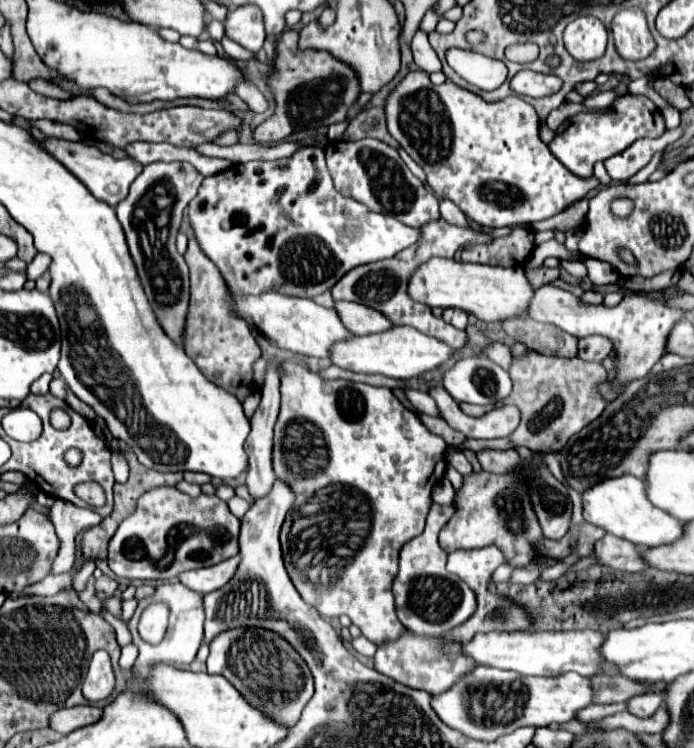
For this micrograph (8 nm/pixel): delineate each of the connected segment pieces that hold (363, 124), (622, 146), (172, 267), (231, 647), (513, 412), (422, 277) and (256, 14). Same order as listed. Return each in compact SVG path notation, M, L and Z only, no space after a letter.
M370 106L366 110L362 110L346 128L344 132L344 140L360 140L360 138L378 138L390 146L398 146L398 142L390 136L388 128L386 128L386 116L384 116L384 108L380 106Z
M636 94L620 96L620 104L612 104L602 110L580 112L568 120L566 130L556 130L554 140L548 144L550 152L574 174L580 178L590 178L596 162L626 150L638 138L658 138L664 134L664 120L660 110L646 98Z
M154 162L144 166L142 174L132 182L130 194L116 206L118 220L124 228L132 260L146 290L146 296L156 312L164 332L182 344L184 322L188 312L188 266L176 250L176 234L182 222L184 208L196 196L204 176L190 164Z
M234 628L216 636L210 642L208 674L224 676L248 702L256 704L264 716L284 728L292 728L300 720L304 706L314 694L312 674L300 654L282 636L264 632L264 628Z
M434 386L428 394L436 400L440 418L446 420L446 424L454 428L456 432L462 432L466 438L508 436L510 428L516 428L520 422L520 412L516 406L500 406L500 408L486 412L480 418L474 418L474 416L464 414L458 402L442 386Z
M430 258L420 264L408 280L408 296L414 302L430 308L462 308L484 322L504 322L508 318L526 316L532 292L534 288L528 284L522 268L470 264L456 258Z
M244 4L228 12L224 20L226 36L250 52L258 52L264 44L264 16L254 4Z

